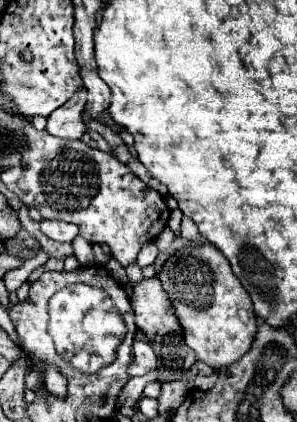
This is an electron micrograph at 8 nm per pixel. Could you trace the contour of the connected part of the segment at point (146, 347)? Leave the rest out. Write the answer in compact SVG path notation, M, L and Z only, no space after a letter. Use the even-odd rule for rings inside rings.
M144 340L134 342L134 352L132 352L132 364L130 364L130 376L144 376L150 370L158 366L158 358L152 350L152 346Z

